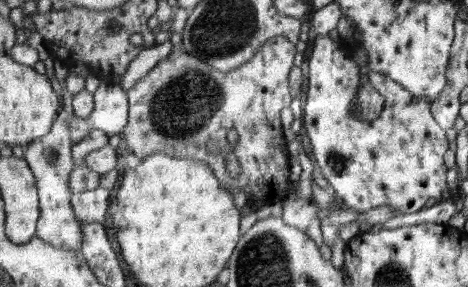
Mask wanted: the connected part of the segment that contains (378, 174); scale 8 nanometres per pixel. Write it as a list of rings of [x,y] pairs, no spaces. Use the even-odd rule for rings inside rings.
[[[319,35],[314,40],[312,55],[308,60],[308,87],[306,91],[306,103],[304,104],[303,110],[304,121],[302,122],[302,126],[305,128],[307,137],[309,137],[311,152],[315,158],[315,162],[317,162],[318,166],[322,169],[323,177],[329,182],[339,201],[343,205],[357,210],[359,213],[364,213],[375,207],[389,205],[397,214],[411,214],[411,212],[421,209],[421,206],[425,206],[429,198],[435,198],[435,200],[437,200],[436,202],[439,202],[441,192],[445,190],[445,166],[443,166],[443,154],[448,150],[445,132],[436,124],[432,114],[429,114],[429,104],[425,102],[425,98],[408,93],[406,90],[403,90],[399,84],[389,80],[389,78],[383,76],[381,73],[373,72],[371,70],[364,79],[369,81],[371,86],[383,96],[383,107],[381,107],[379,117],[375,118],[373,121],[361,122],[361,120],[355,120],[355,118],[353,118],[352,106],[354,102],[353,96],[355,96],[355,90],[357,90],[357,84],[359,84],[359,67],[353,62],[353,58],[351,57],[353,48],[354,45],[345,44],[342,40],[333,40],[329,35]]]

